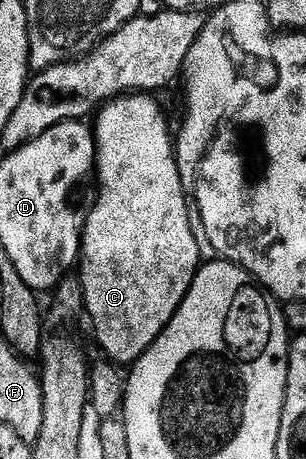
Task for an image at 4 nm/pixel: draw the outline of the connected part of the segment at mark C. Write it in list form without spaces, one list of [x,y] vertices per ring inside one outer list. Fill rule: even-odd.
[[[142,93],[117,97],[102,106],[93,121],[99,198],[81,225],[77,276],[83,285],[85,313],[89,321],[91,317],[95,337],[107,352],[106,360],[119,367],[134,365],[165,331],[201,268],[186,207],[189,193],[181,183],[175,162],[173,129],[167,126],[167,117],[155,100]]]

